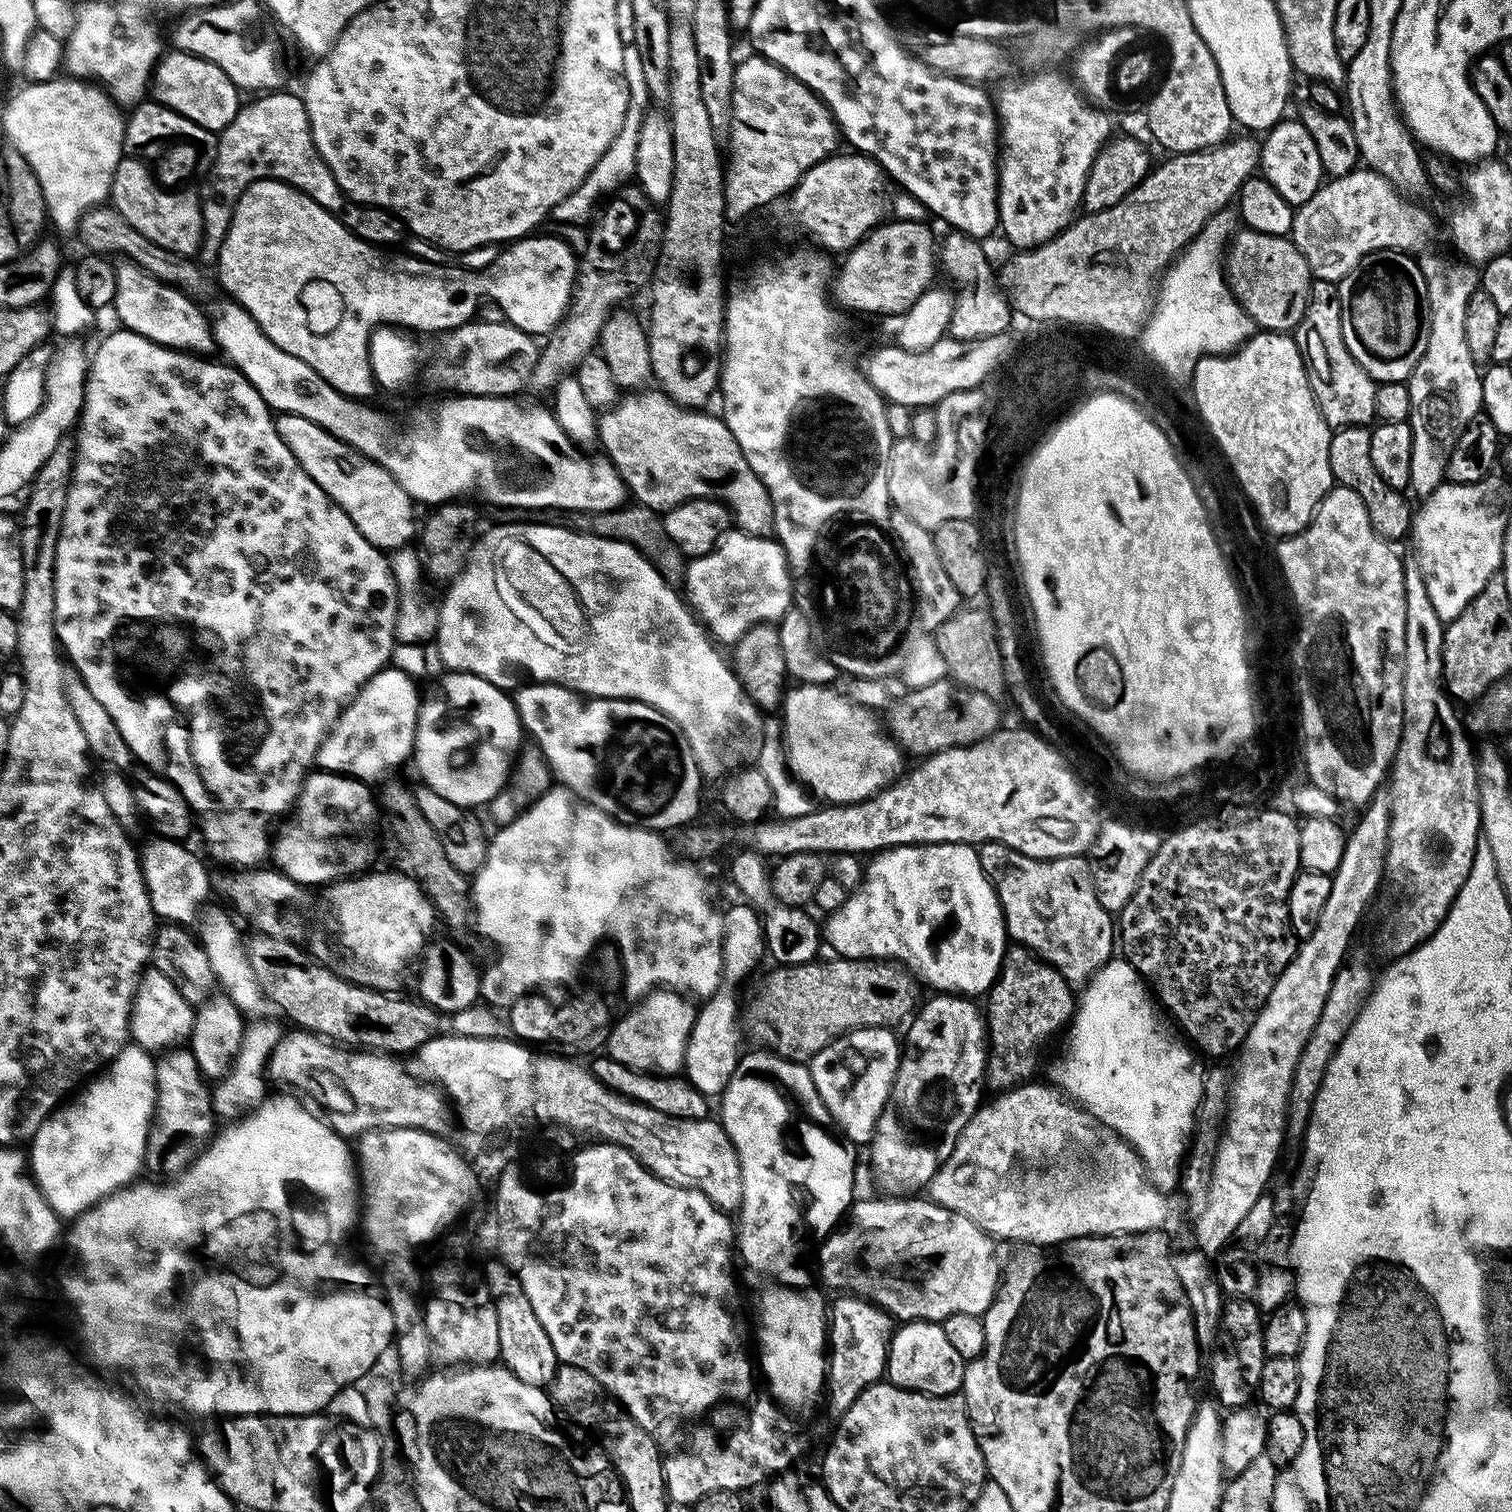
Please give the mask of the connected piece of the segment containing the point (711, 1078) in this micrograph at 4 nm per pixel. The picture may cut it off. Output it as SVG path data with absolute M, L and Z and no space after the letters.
M721 990L717 992L715 996L705 999L703 1001L703 1004L696 1015L695 1023L692 1024L692 1033L688 1036L688 1046L687 1049L684 1051L684 1066L682 1072L691 1085L695 1085L697 1088L699 1088L703 1096L707 1096L709 1098L716 1098L719 1097L721 1093L723 1093L724 1088L727 1086L728 1083L731 1082L732 1076L736 1073L736 1067L739 1065L740 1057L742 1055L742 1048L740 1048L740 1032L742 1036L742 1028L741 1025L740 1028L738 1025L736 1025L736 996L734 993L727 992L727 990Z

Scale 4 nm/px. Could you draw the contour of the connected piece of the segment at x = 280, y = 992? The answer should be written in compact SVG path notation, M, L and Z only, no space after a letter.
M253 933L245 939L244 950L254 970L256 982L263 992L263 997L277 1004L281 1010L293 1020L292 1024L299 1029L306 1029L320 1034L338 1044L349 1048L359 1048L375 1053L386 1053L402 1056L404 1052L411 1053L420 1048L426 1041L441 1035L443 1031L443 1015L423 1001L402 1000L400 996L393 996L377 992L362 984L352 984L328 970L323 963L312 960L311 955L296 946L296 942L286 939L276 939L264 933Z

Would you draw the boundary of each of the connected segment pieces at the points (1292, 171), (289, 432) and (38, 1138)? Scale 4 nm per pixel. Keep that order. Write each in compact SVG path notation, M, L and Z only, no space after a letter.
M1292 118L1292 120L1281 119L1279 122L1281 124L1276 124L1268 132L1268 137L1263 137L1262 143L1260 145L1260 162L1258 165L1259 171L1262 173L1264 179L1270 182L1270 186L1274 186L1274 190L1278 190L1278 194L1282 194L1282 198L1286 198L1286 202L1293 206L1299 206L1299 204L1308 204L1316 196L1316 191L1320 188L1320 183L1326 180L1324 175L1324 167L1322 166L1322 158L1318 158L1318 146L1314 146L1314 138L1310 138L1310 130L1306 130L1306 126L1302 126L1302 122L1298 118Z
M283 413L275 417L275 422L282 442L290 446L302 470L306 470L306 474L310 474L325 494L356 523L366 542L381 550L399 550L409 543L407 540L416 532L416 520L412 517L414 501L382 465L308 418Z
M132 1042L99 1075L89 1079L71 1099L61 1103L41 1122L30 1141L30 1170L34 1175L34 1183L57 1215L61 1218L81 1217L89 1208L101 1204L106 1197L127 1188L139 1177L136 1175L140 1171L145 1171L148 1134L155 1110L156 1060L153 1053Z

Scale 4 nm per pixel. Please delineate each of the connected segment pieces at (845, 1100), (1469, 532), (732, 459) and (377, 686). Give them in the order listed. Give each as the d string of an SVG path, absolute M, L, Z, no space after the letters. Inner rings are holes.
M892 1028L854 1030L839 1036L810 1061L814 1086L821 1102L828 1107L839 1131L853 1145L867 1145L871 1141L876 1123L890 1103L892 1083L896 1080L896 1071L902 1059L900 1044L894 1033Z
M1483 478L1476 483L1460 484L1443 482L1433 487L1431 491L1427 493L1428 501L1419 509L1418 507L1414 512L1414 519L1410 529L1411 539L1416 539L1416 548L1420 551L1420 572L1422 577L1422 583L1424 585L1425 594L1428 595L1430 602L1434 610L1440 615L1441 620L1447 622L1452 620L1458 614L1462 614L1462 610L1475 596L1482 590L1482 586L1486 586L1488 580L1493 579L1501 571L1502 561L1504 558L1504 550L1506 547L1506 541L1504 541L1504 527L1508 524L1508 516L1504 513L1504 496L1500 491L1503 490L1504 484L1500 480L1490 480L1491 478Z
M659 390L637 391L624 397L624 401L608 410L613 412L606 413L604 420L602 416L598 436L602 442L604 439L607 459L641 505L655 505L659 480L669 480L672 484L680 480L672 488L673 501L719 498L730 505L735 523L737 520L743 531L763 537L773 531L772 502L767 488L747 464L747 455L719 415L707 416L704 410L681 408ZM667 460L668 468L664 468Z
M385 666L380 672L375 672L357 690L355 698L337 718L335 726L318 750L315 767L326 772L339 772L341 776L352 776L372 786L375 785L375 780L383 781L391 777L395 773L392 771L399 764L404 764L407 760L409 763L416 746L416 723L422 703L422 692L416 689L416 684L417 681L412 676L393 666Z

